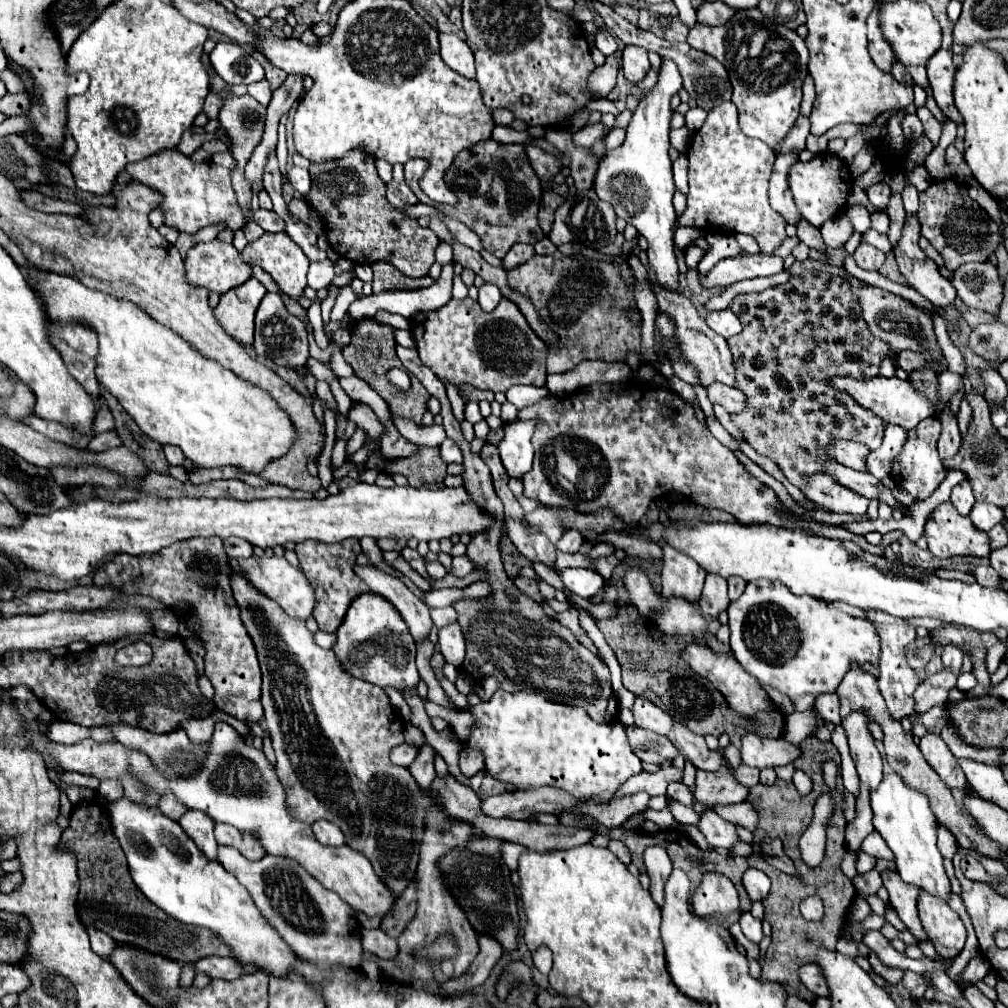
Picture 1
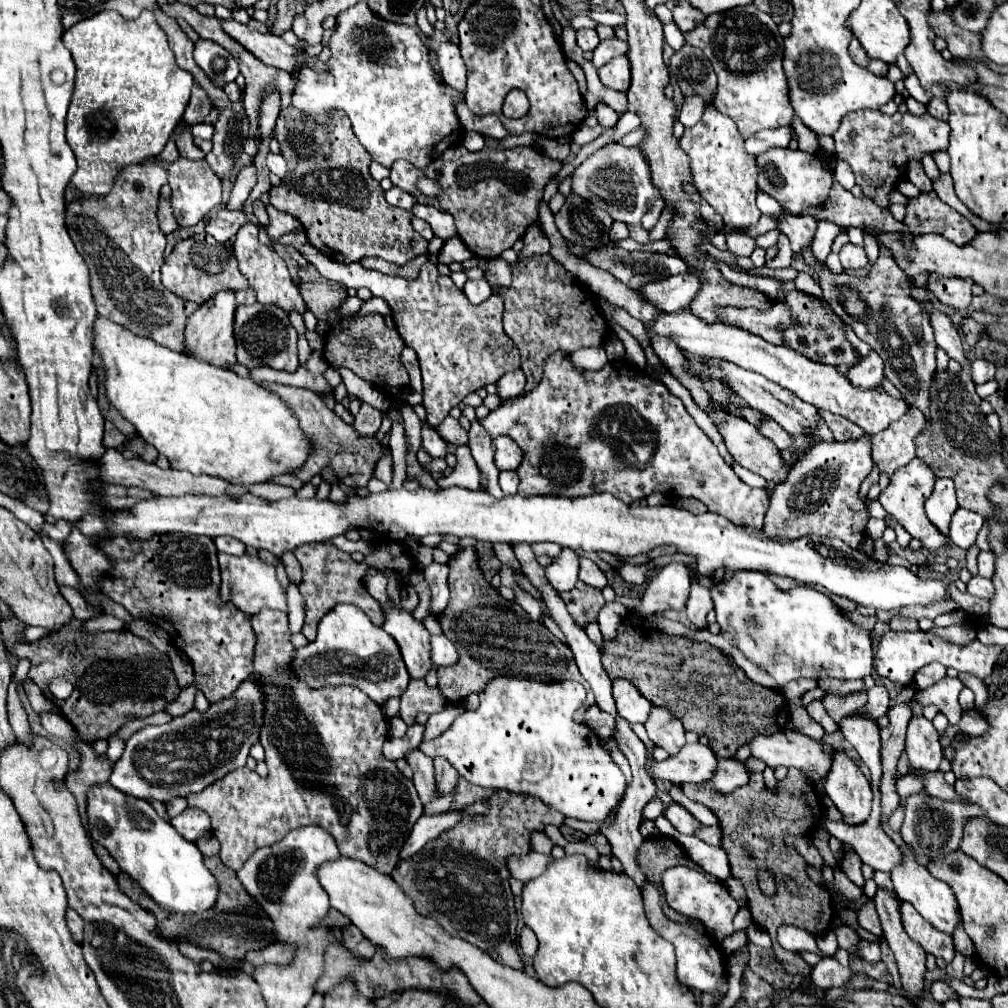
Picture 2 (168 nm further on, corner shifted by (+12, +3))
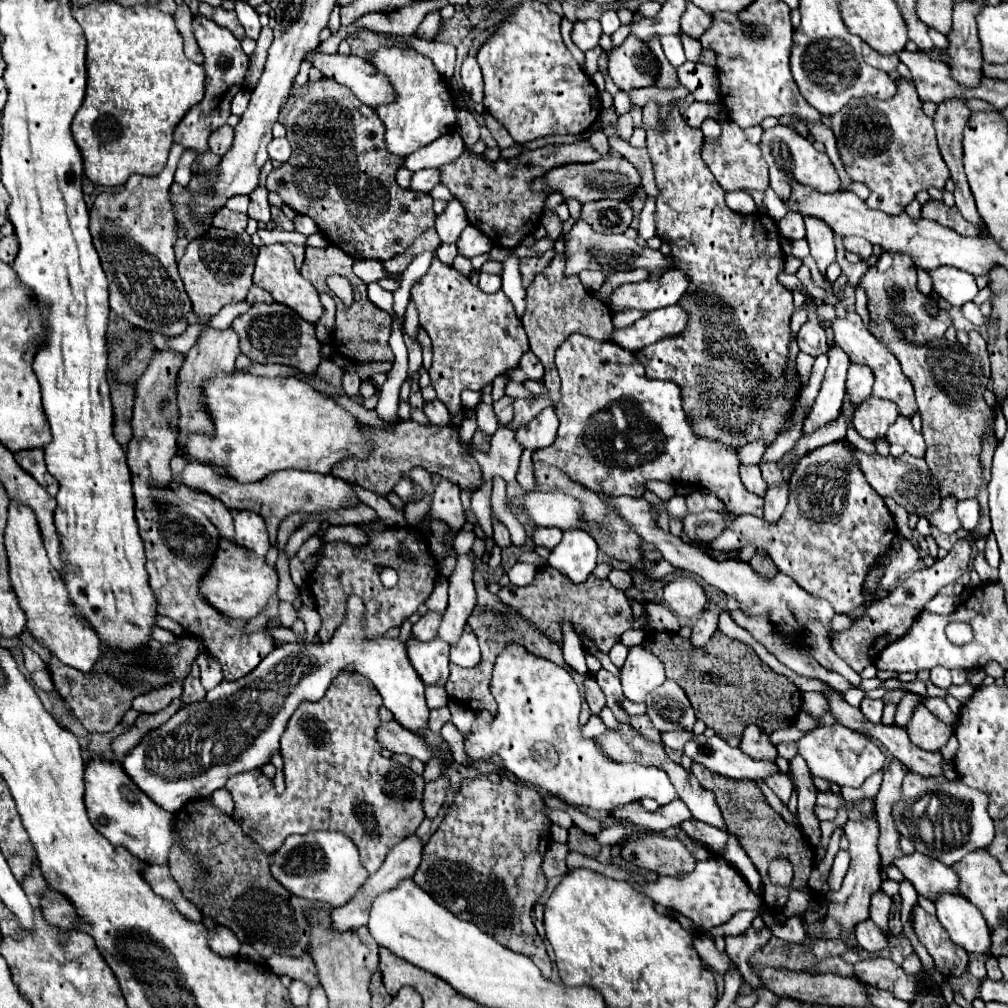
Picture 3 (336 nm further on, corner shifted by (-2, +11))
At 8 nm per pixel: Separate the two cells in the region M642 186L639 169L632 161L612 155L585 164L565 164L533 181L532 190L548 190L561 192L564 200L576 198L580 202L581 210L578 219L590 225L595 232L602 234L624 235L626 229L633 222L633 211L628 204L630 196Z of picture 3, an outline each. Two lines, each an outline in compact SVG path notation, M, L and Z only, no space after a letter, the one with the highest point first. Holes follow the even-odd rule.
M612 155L602 157L600 160L585 164L565 164L533 181L532 190L548 190L561 192L564 200L576 198L580 205L600 199L613 199L621 202L629 202L630 196L642 186L642 178L639 169L635 168L632 161Z
M600 199L581 205L578 219L590 225L595 232L624 235L633 222L633 211L629 202Z

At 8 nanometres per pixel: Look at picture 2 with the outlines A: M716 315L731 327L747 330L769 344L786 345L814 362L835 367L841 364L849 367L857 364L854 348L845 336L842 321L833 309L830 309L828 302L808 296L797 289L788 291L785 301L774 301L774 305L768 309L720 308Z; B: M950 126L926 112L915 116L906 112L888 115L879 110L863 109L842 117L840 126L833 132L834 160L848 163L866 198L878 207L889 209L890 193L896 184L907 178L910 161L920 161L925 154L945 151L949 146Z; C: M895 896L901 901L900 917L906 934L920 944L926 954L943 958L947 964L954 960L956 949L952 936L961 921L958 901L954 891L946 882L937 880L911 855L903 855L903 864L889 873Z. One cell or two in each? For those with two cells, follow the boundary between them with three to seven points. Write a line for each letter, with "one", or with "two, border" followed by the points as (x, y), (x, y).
A: two, border (785, 301), (784, 303), (789, 308), (796, 323), (783, 333), (783, 344)
B: one
C: two, border (901, 902), (908, 902), (933, 927), (947, 933), (951, 937)

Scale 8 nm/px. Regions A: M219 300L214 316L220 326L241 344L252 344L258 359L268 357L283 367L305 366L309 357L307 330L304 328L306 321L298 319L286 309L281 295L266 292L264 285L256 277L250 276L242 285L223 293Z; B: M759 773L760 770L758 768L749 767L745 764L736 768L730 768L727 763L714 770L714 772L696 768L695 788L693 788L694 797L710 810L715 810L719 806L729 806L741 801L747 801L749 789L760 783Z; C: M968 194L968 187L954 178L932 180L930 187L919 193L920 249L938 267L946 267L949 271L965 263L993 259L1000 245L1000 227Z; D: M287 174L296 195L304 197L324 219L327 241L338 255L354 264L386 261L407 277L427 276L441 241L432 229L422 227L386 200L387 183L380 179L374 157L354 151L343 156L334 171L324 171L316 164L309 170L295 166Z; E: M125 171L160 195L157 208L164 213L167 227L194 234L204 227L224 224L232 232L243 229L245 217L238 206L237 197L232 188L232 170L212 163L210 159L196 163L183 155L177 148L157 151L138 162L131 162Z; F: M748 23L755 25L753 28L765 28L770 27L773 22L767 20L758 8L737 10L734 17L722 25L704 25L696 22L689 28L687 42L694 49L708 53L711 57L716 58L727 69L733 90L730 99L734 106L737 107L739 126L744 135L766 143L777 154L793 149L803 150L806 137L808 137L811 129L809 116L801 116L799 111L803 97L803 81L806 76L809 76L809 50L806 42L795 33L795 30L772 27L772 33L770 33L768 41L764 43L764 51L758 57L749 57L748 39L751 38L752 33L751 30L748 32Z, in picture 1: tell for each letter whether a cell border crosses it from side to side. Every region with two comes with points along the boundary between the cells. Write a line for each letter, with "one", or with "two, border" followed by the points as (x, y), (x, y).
A: two, border (266, 292), (259, 301), (259, 305), (254, 313), (252, 344)
B: two, border (732, 768), (732, 775), (748, 789)
C: two, border (921, 236), (935, 248), (943, 259), (945, 266)
D: two, border (309, 170), (311, 186), (303, 196)
E: one
F: two, border (800, 115), (787, 133), (775, 150)

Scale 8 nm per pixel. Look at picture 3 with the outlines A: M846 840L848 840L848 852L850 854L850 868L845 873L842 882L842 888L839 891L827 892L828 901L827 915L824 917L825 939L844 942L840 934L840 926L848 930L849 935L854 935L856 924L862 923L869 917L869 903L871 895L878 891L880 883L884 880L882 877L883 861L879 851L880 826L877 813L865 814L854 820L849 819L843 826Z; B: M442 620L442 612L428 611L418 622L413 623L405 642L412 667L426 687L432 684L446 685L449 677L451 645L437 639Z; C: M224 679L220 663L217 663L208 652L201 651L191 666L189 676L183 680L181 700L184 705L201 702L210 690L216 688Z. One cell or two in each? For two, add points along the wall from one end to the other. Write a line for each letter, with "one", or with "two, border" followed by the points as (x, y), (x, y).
A: one
B: two, border (410, 633), (416, 638), (423, 640), (436, 639)
C: two, border (197, 661), (200, 683), (206, 692)

